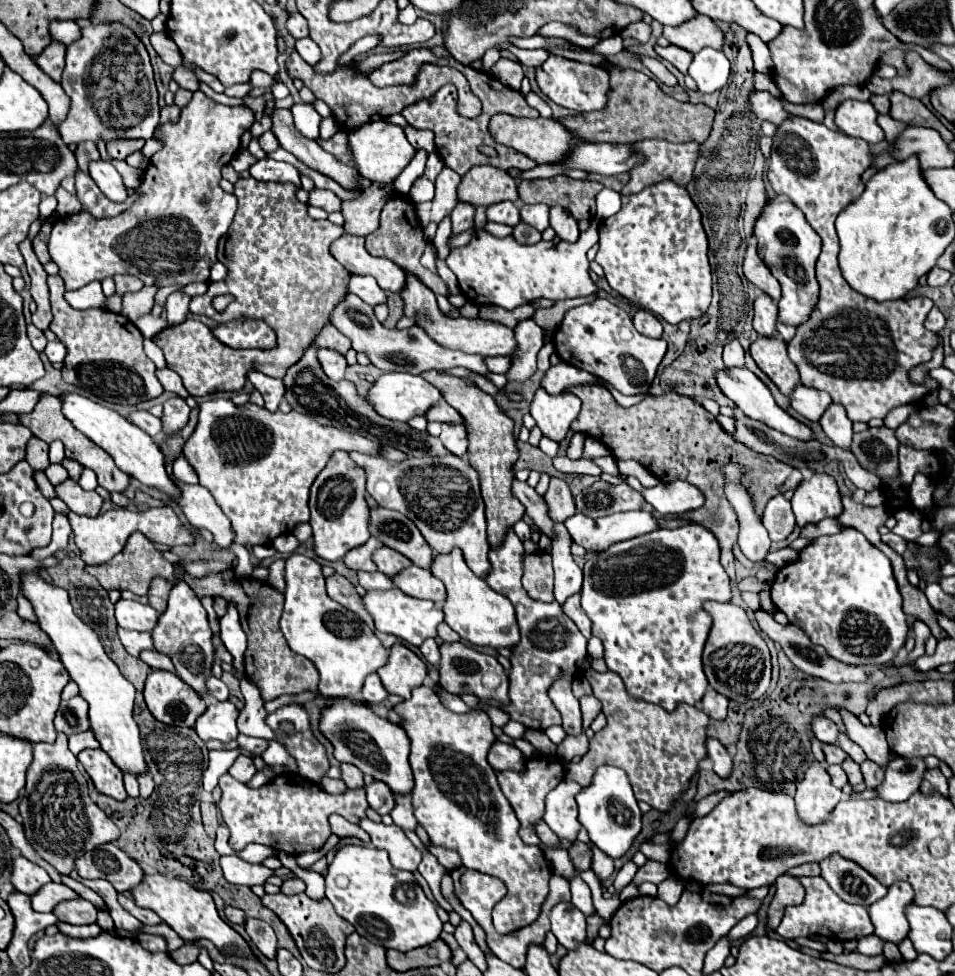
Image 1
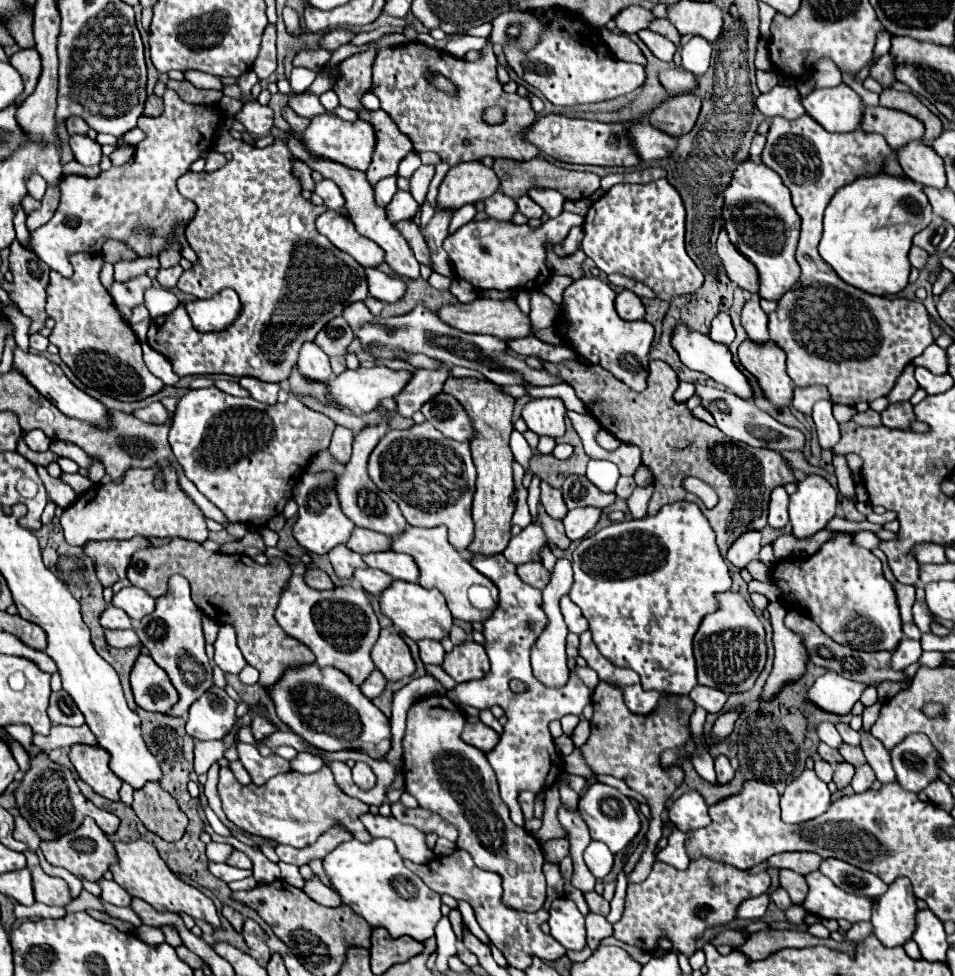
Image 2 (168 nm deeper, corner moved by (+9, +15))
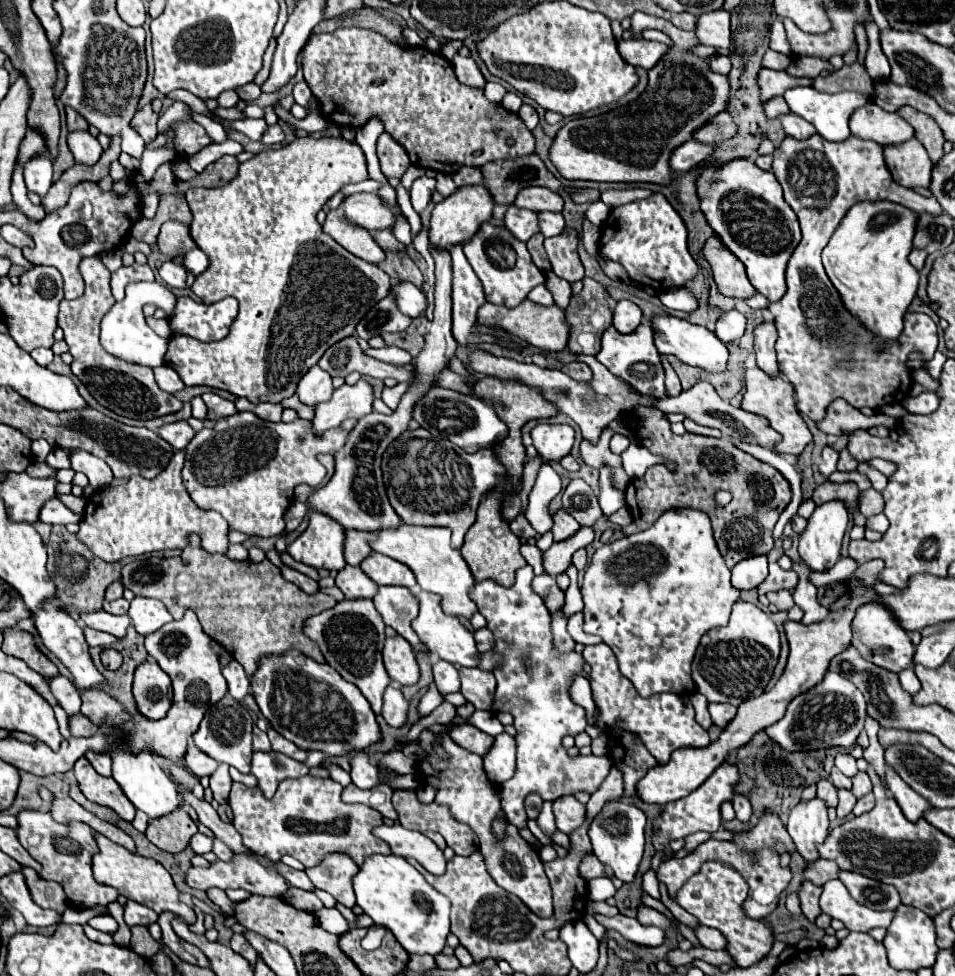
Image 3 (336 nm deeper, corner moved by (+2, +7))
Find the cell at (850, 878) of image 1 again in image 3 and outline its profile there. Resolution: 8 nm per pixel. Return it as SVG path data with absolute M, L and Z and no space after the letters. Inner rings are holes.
M840 872L840 880L846 884L854 900L872 910L896 910L902 904L898 890L880 880L854 872Z

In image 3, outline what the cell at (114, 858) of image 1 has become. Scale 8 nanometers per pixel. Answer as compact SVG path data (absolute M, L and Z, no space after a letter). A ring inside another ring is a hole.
M20 810L16 818L18 818L16 834L20 844L26 848L26 852L30 852L34 860L42 864L38 876L44 880L58 882L66 892L70 908L84 910L92 906L108 906L110 902L118 900L116 888L102 886L92 876L90 856L94 854L94 832L90 826L74 820L60 824L52 818L50 812L40 812L40 810Z

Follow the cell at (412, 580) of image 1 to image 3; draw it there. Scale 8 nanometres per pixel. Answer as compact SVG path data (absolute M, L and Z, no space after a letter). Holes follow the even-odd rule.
M372 552L368 558L360 562L360 568L366 576L370 576L378 586L404 586L408 590L418 590L418 582L408 566L396 562L384 554Z

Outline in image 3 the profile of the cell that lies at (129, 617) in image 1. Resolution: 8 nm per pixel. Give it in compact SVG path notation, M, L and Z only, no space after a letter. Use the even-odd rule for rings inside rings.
M138 596L130 602L128 616L132 618L136 632L142 636L160 630L164 624L174 620L162 602L152 598L138 598Z

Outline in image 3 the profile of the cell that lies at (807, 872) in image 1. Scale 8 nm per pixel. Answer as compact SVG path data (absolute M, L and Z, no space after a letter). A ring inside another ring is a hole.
M820 858L814 864L808 864L808 868L804 872L804 878L810 880L810 882L814 882L814 884L820 884L822 886L828 880L838 878L838 874L840 874L840 868L838 868L836 862Z

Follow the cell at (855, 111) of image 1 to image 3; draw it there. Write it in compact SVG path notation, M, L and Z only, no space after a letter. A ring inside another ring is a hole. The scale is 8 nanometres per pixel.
M790 88L790 92L784 94L784 100L790 106L790 112L802 116L804 120L808 120L810 124L816 126L816 132L830 140L830 142L842 142L850 136L850 128L848 128L848 120L852 116L852 112L856 108L860 108L862 104L868 102L868 96L862 92L836 92L836 94L828 94L828 92L818 92L814 88Z

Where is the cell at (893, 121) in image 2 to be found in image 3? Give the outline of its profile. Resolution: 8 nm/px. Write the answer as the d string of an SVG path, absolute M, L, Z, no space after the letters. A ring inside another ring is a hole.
M874 102L860 106L852 114L850 126L854 136L862 140L878 142L882 146L900 144L914 138L914 130L910 130L910 124L904 118L878 108Z

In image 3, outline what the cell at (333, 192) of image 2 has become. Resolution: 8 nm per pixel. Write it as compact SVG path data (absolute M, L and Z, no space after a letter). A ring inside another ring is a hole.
M376 192L352 194L342 202L346 216L370 232L390 230L396 224L396 214Z

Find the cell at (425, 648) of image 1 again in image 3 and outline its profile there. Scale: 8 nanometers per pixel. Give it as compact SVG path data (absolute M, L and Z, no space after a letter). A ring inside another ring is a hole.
M440 660L432 666L432 670L434 670L434 684L442 696L452 694L452 692L460 692L460 676L458 676L456 666Z

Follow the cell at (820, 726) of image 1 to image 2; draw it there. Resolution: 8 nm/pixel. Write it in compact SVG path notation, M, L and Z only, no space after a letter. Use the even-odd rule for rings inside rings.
M821 722L821 724L817 726L817 736L819 736L825 744L829 744L831 748L839 748L839 744L841 744L841 736L839 736L839 732L835 730L835 726L833 726L831 722Z

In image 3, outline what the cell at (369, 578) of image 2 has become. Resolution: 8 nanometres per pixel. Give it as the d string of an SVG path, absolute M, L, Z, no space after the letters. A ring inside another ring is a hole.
M402 586L380 588L374 596L374 606L382 614L386 626L392 626L402 638L406 638L414 652L426 650L420 638L412 630L412 620L418 616L418 598Z

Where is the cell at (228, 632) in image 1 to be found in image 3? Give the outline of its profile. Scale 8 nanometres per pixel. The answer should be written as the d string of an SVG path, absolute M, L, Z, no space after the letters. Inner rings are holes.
M232 660L226 668L222 668L222 674L228 682L228 692L232 698L236 698L238 702L244 700L244 696L250 692L250 680L248 676L242 672L240 664L236 660Z

